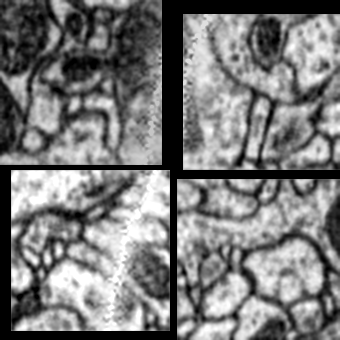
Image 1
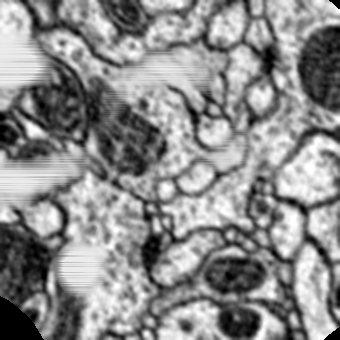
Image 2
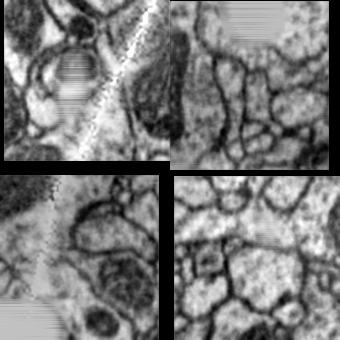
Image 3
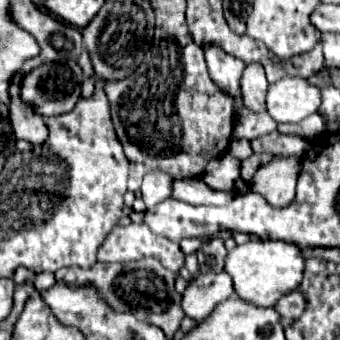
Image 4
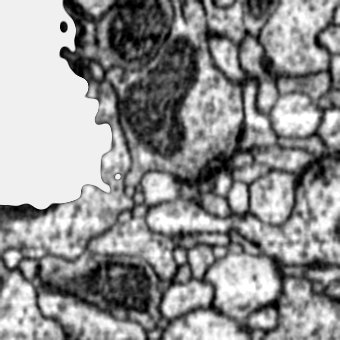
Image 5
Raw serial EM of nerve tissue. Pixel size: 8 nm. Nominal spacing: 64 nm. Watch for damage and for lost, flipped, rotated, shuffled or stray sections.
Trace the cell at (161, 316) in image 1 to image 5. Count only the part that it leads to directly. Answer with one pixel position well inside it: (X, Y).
(127, 286)

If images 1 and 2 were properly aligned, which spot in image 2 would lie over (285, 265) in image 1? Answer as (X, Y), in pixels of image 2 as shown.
(311, 158)

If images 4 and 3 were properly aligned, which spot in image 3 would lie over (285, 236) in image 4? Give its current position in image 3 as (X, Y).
(283, 247)

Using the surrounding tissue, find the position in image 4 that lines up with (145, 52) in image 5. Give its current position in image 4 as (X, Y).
(131, 56)

